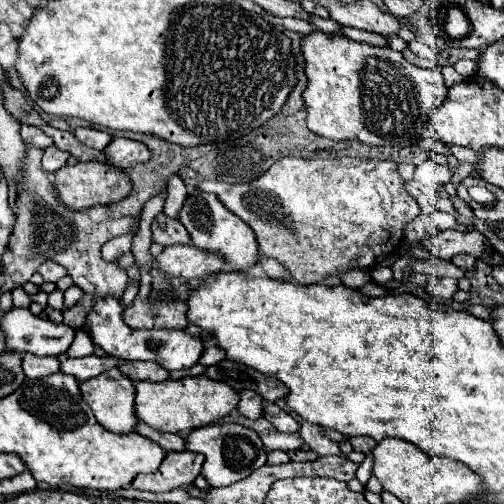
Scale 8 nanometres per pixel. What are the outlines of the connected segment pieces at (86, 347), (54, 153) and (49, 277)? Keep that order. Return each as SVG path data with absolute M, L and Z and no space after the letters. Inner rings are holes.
M78 330L74 342L68 348L68 356L88 356L88 354L94 354L94 344L84 330Z
M50 146L44 150L44 156L42 156L42 170L44 172L56 172L58 168L62 168L68 160L68 152L56 148L56 146Z
M46 260L46 262L38 268L38 272L42 274L42 278L44 278L46 282L56 282L56 280L60 280L62 276L66 276L66 268L62 268L60 264L54 264L54 262L50 262L50 260Z

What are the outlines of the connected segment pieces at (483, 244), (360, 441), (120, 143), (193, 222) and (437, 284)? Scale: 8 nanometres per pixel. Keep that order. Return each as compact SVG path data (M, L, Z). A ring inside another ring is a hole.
M440 230L424 246L442 260L450 260L456 254L472 254L478 259L485 250L492 249L488 239L477 230Z
M350 438L350 444L354 446L356 452L364 452L364 454L368 454L376 448L376 442L372 438Z
M114 138L106 148L106 160L114 166L120 168L128 168L132 164L142 164L150 158L150 150L146 148L146 144L130 140L130 138Z
M194 188L186 198L178 220L188 230L194 246L224 254L224 258L226 258L226 262L230 262L232 270L242 272L242 270L248 270L256 264L258 244L256 244L256 236L254 236L252 228L248 224L244 224L242 220L238 220L238 216L234 216L224 204L220 204L220 200L214 198L214 194Z
M432 278L428 282L428 292L444 298L444 300L452 300L452 296L458 292L458 280L454 278Z

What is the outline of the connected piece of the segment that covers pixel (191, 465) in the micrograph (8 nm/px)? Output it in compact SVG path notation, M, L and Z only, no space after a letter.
M168 452L164 462L156 472L150 474L138 474L132 482L138 490L150 490L150 492L168 492L172 488L180 488L184 484L190 484L196 480L204 464L202 454L194 452Z

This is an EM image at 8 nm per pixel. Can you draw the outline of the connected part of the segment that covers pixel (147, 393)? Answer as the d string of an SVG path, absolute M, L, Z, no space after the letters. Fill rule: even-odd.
M190 376L164 382L136 382L136 412L142 422L160 432L190 432L198 426L210 426L226 418L238 406L240 394L228 384L208 380L206 376Z

